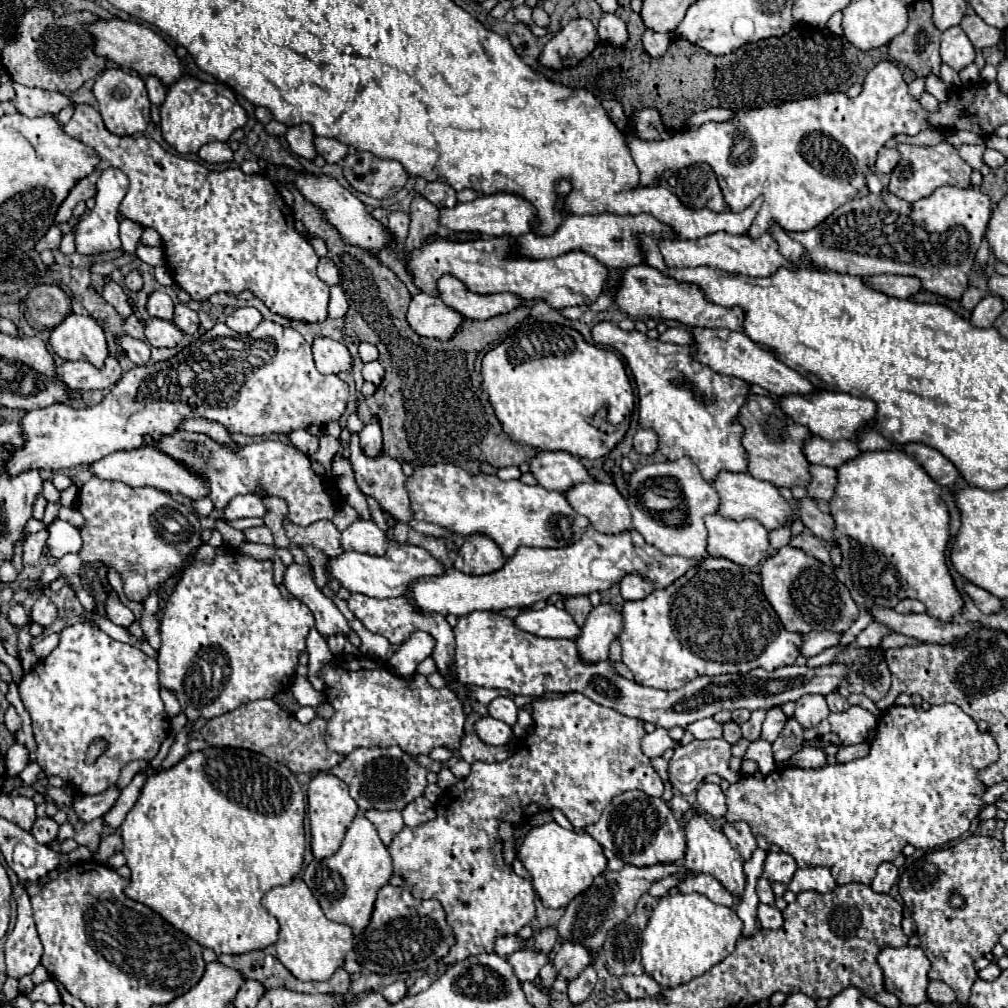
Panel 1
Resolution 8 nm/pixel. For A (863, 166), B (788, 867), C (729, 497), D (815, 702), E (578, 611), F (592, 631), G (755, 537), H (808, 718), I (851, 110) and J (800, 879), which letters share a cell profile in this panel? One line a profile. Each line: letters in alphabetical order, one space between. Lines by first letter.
A I
B
C
D H
E
F
G
J

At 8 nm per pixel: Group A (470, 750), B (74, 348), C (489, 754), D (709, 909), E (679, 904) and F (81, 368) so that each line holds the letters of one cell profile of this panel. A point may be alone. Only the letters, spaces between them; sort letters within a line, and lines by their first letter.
A C
B
D E
F

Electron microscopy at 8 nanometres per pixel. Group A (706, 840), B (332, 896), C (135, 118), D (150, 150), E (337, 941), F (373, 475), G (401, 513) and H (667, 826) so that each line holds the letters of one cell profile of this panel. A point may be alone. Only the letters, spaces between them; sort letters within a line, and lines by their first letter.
A
B
C
D
E
F G
H

